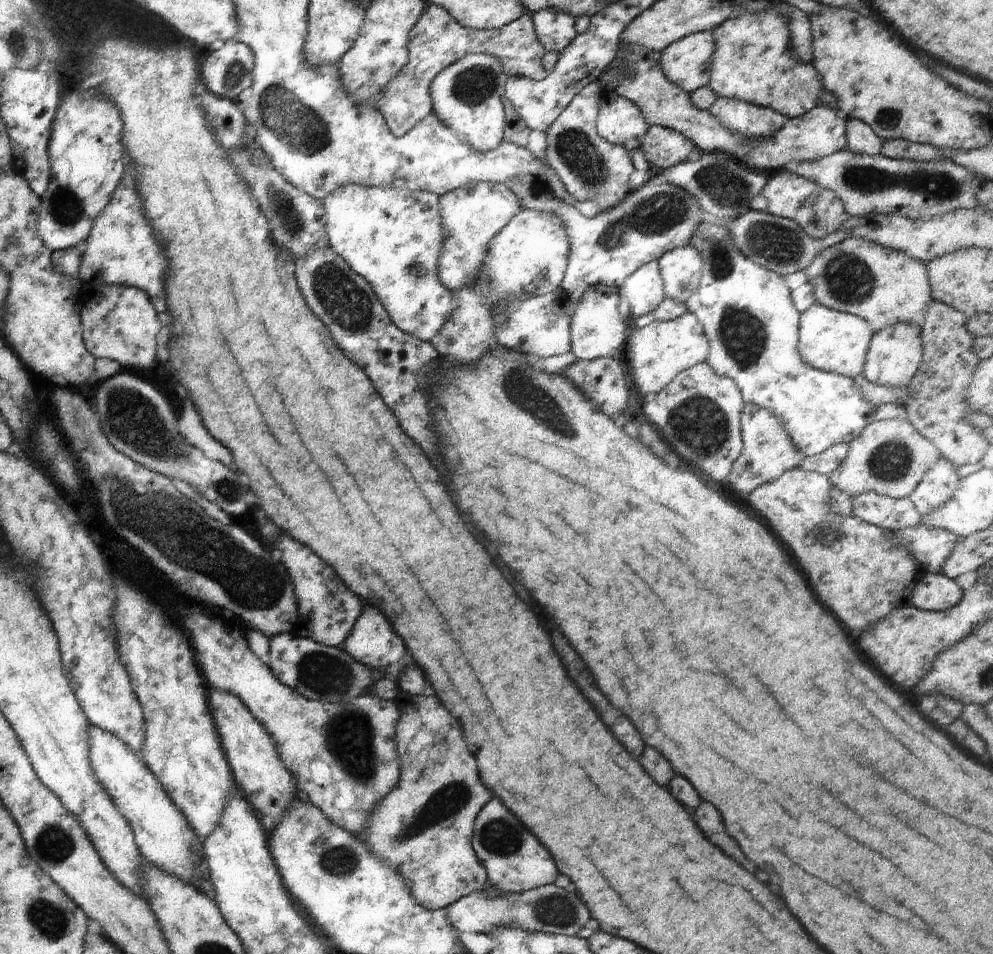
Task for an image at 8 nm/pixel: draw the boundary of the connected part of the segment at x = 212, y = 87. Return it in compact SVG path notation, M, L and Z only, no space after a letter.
M227 39L221 48L209 52L201 64L201 80L209 92L236 101L237 94L251 86L253 65L251 49Z

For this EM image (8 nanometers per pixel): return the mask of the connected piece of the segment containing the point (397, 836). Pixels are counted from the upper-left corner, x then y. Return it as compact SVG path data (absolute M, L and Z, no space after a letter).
M399 691L394 698L399 718L393 733L393 742L398 760L397 784L383 799L370 808L367 823L362 831L353 834L370 853L392 868L406 885L409 896L427 911L444 909L457 899L487 888L487 877L483 865L477 860L470 840L473 821L479 809L491 800L491 792L475 776L475 760L467 752L461 738L459 722L427 692L410 695Z

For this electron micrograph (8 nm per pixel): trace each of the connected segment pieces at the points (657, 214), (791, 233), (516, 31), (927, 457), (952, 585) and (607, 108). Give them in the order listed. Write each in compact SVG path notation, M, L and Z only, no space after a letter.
M520 178L507 179L503 185L517 197L523 209L551 213L561 221L569 248L566 269L558 289L568 296L577 288L578 284L587 287L589 285L605 285L615 289L619 288L629 273L635 272L639 266L656 261L662 254L687 245L697 227L706 219L697 201L691 195L688 195L682 188L661 180L652 180L636 191L631 190L618 205L591 218L581 215L573 207L573 204L568 205L549 193L537 193L536 190L531 190L530 186L526 185Z
M747 209L734 219L725 220L722 227L727 231L733 248L736 248L739 254L782 277L805 270L820 252L847 238L847 232L841 230L823 238L811 238L792 220L752 209Z
M427 5L424 11L419 15L417 22L409 31L407 43L408 61L399 74L392 78L388 85L382 90L376 100L376 108L381 118L385 121L386 127L393 137L403 136L408 130L411 130L420 120L423 120L432 112L429 96L429 85L431 79L448 64L459 60L467 53L485 53L494 56L500 63L506 76L527 77L534 81L539 81L545 76L545 71L541 66L541 57L544 48L535 36L532 25L532 18L528 12L523 13L519 18L512 20L509 24L503 25L498 29L470 29L457 24L450 14L444 8L437 5Z
M893 417L867 423L859 436L848 442L845 458L827 477L832 487L850 497L874 492L894 499L905 499L941 456L935 445L921 436L907 418Z
M939 573L918 576L909 597L910 606L924 611L946 611L954 607L962 597L963 581L947 578Z
M614 91L598 98L596 133L609 144L619 145L627 152L640 148L640 140L648 129L640 110Z

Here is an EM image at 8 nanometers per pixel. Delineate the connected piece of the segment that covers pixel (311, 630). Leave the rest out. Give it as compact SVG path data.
M281 532L275 542L267 543L267 546L281 552L279 562L286 568L293 585L298 616L293 632L326 647L339 648L362 611L362 600L341 584L329 564L317 558L307 546L291 540L287 534Z

